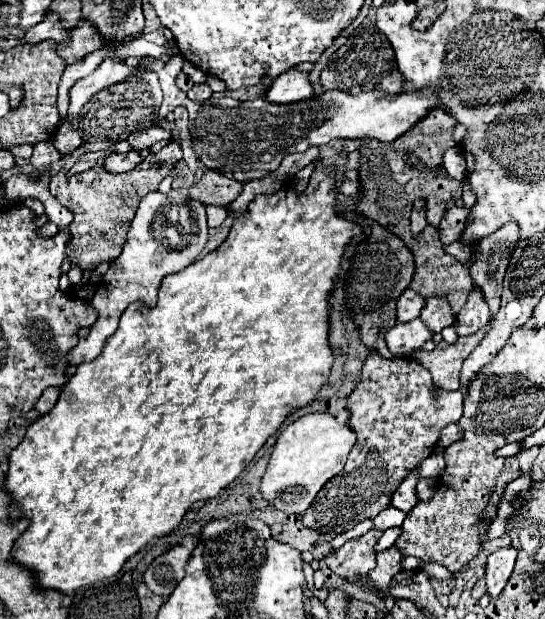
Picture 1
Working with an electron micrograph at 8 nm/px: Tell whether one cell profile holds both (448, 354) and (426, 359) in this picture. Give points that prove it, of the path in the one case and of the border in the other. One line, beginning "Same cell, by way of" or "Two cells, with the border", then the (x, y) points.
Same cell, by way of (437, 354)

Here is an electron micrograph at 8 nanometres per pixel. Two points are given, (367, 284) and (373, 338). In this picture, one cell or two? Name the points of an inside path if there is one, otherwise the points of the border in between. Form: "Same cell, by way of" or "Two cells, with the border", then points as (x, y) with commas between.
Same cell, by way of (367, 333)

